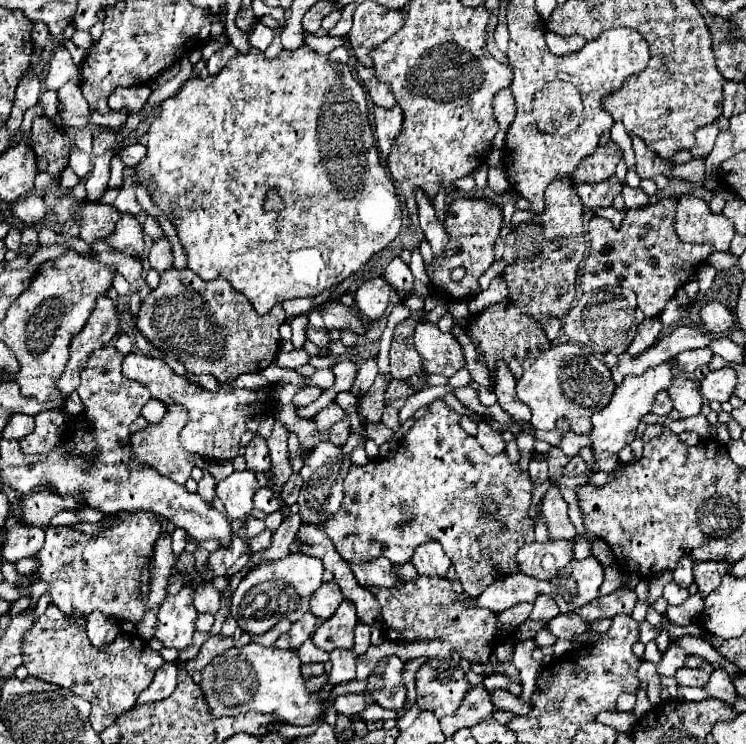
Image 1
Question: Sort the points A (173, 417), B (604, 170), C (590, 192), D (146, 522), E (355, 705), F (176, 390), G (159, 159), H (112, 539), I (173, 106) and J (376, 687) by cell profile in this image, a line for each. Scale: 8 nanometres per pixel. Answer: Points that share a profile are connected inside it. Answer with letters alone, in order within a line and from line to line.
A
B
C
D H
E
F
G I
J

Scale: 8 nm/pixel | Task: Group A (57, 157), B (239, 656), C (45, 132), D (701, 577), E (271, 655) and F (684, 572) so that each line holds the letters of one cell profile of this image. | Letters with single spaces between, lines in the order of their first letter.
A C
B E
D
F

